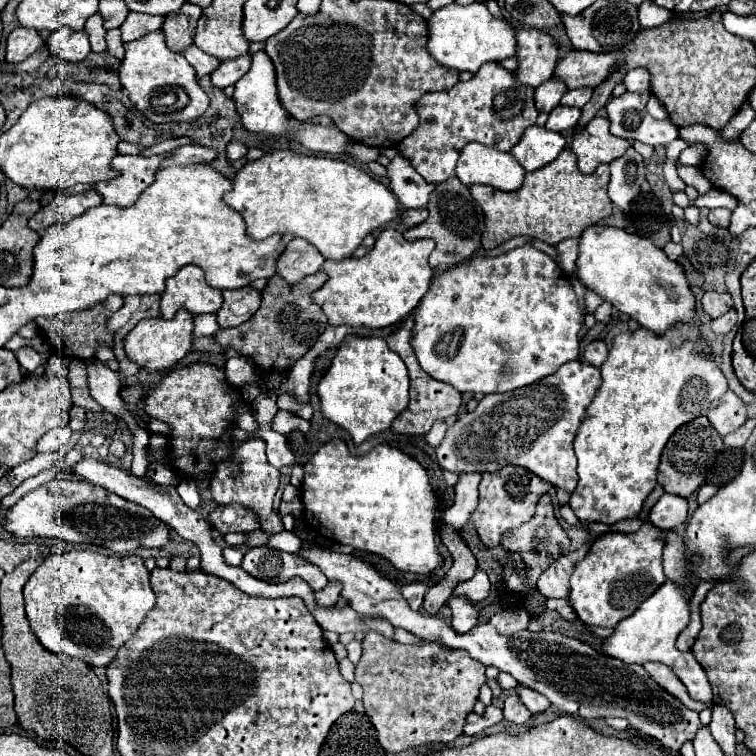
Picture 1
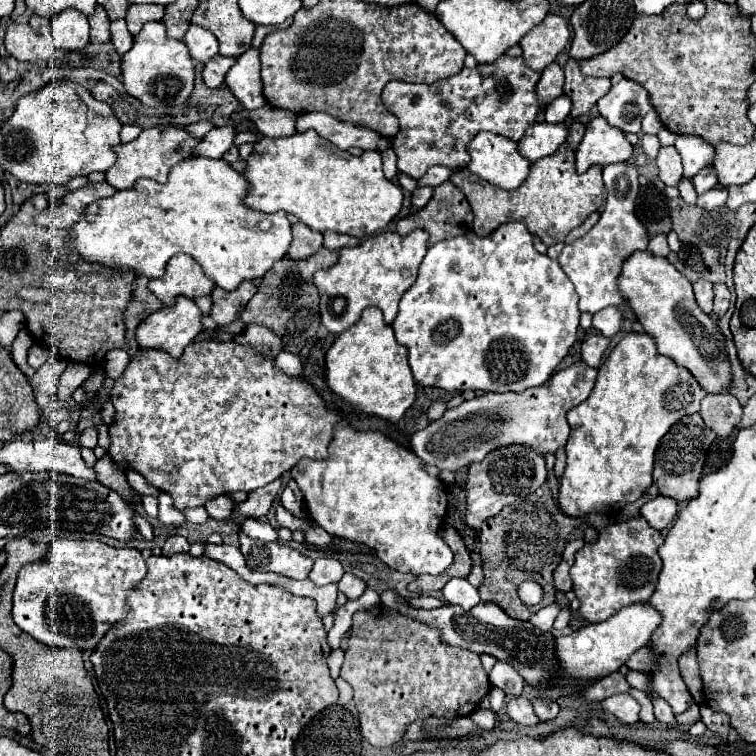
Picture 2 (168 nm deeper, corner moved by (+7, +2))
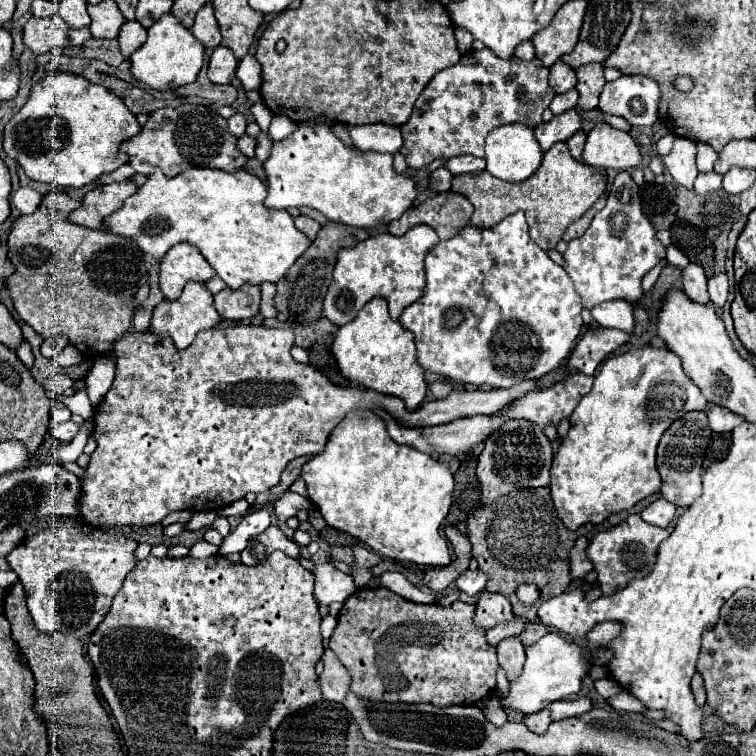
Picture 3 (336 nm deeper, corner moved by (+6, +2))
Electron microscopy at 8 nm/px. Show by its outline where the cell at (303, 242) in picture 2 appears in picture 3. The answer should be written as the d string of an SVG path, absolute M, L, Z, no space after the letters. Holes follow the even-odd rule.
M298 215L298 217L294 219L294 223L296 223L296 227L298 227L302 233L306 233L310 239L314 239L316 233L318 233L318 229L320 229L320 223L314 221L314 219L310 219L310 217L306 217L306 215Z

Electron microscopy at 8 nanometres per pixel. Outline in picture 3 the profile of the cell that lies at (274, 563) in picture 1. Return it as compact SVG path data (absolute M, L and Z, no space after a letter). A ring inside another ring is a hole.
M270 525L264 533L250 537L250 539L248 539L248 547L240 553L240 557L242 557L242 563L246 563L246 565L256 565L258 559L264 561L264 559L266 559L272 551L276 551L276 549L284 551L286 555L290 555L290 557L294 557L294 559L300 557L298 545L296 545L294 541L290 541L290 539L288 539L278 527L274 527L274 525Z

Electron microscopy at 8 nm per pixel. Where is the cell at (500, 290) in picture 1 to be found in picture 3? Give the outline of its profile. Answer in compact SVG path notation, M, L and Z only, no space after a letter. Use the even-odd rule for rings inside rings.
M518 211L514 215L508 215L506 219L502 219L498 225L494 227L474 227L474 225L466 225L458 235L454 235L452 239L448 241L440 241L426 257L426 277L428 277L428 283L426 283L426 293L422 299L418 299L414 305L406 307L406 311L402 313L400 317L400 323L410 329L414 333L414 339L416 339L416 349L418 349L418 361L420 365L426 369L426 371L432 371L436 375L442 375L442 377L448 377L452 381L462 381L462 383L474 383L474 385L484 385L488 383L490 387L494 389L500 389L500 387L512 387L520 381L528 381L528 379L538 379L538 377L544 377L546 373L550 373L552 369L560 367L580 331L582 331L582 317L580 317L580 311L582 311L582 303L580 303L580 295L576 293L574 289L574 283L572 279L568 277L568 273L556 265L546 251L542 251L528 235L528 225L526 225L526 219L524 219L524 213Z

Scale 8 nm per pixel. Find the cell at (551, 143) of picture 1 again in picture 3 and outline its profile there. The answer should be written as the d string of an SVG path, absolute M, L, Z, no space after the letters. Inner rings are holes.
M576 109L564 111L562 115L552 117L548 123L540 123L536 127L536 139L538 139L540 147L546 151L554 143L566 141L568 137L572 137L580 127L582 127L582 119L576 113Z

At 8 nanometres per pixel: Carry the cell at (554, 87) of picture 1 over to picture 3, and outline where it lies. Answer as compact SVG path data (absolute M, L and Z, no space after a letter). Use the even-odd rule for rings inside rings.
M556 61L552 67L550 67L550 87L556 91L556 93L564 93L572 87L576 87L576 71L562 63L562 61Z

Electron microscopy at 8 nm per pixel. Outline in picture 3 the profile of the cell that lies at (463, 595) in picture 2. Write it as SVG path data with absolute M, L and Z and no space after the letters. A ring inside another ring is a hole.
M468 569L468 571L464 571L464 573L456 579L456 587L458 587L460 591L464 591L466 595L476 595L476 593L484 591L486 579L488 579L488 575L486 575L484 571L480 571L480 569L470 571L470 569Z

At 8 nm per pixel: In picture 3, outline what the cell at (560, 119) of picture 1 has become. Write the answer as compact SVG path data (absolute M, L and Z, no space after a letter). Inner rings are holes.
M570 89L570 91L560 93L560 95L556 95L556 97L552 99L550 111L552 111L554 115L560 115L560 113L576 107L576 103L578 103L578 91L576 91L576 89Z

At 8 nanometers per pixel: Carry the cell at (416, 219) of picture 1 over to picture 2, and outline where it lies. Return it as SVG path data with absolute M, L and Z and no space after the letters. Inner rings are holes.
M419 187L419 189L413 191L411 205L413 205L415 209L421 209L421 207L427 205L427 201L431 199L431 195L433 195L433 189L431 189L431 187Z

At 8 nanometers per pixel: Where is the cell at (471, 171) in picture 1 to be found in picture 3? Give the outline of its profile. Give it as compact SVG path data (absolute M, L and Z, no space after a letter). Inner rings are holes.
M506 123L496 127L488 137L486 137L486 163L488 171L496 175L498 179L504 181L524 181L536 169L540 167L542 161L542 147L538 147L538 141L534 139L534 129L526 127L524 123Z

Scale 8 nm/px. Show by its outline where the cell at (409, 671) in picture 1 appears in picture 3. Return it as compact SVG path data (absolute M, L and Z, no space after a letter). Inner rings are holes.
M386 587L358 589L340 609L338 625L330 637L330 649L348 669L352 691L370 701L388 703L432 703L438 707L472 705L486 699L496 689L496 647L488 645L486 631L474 621L474 605L454 601L444 607L438 603L420 605L406 601Z

